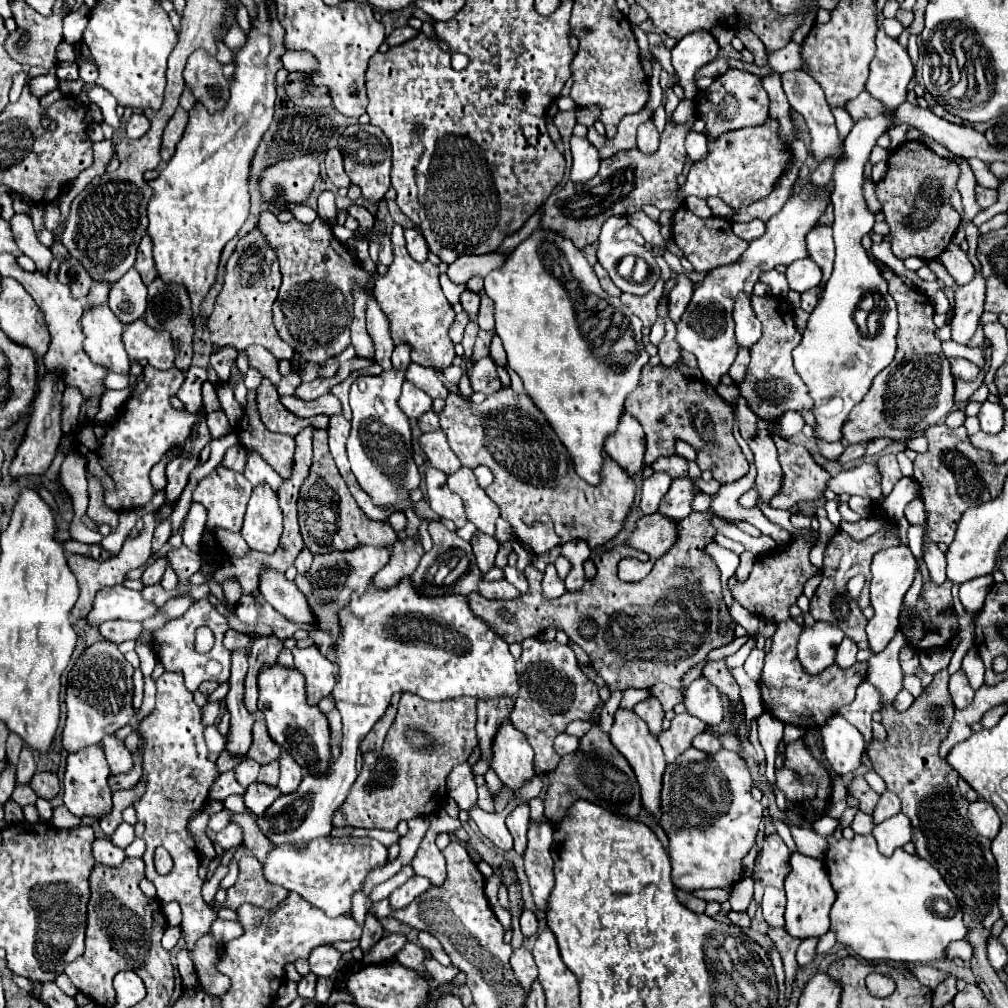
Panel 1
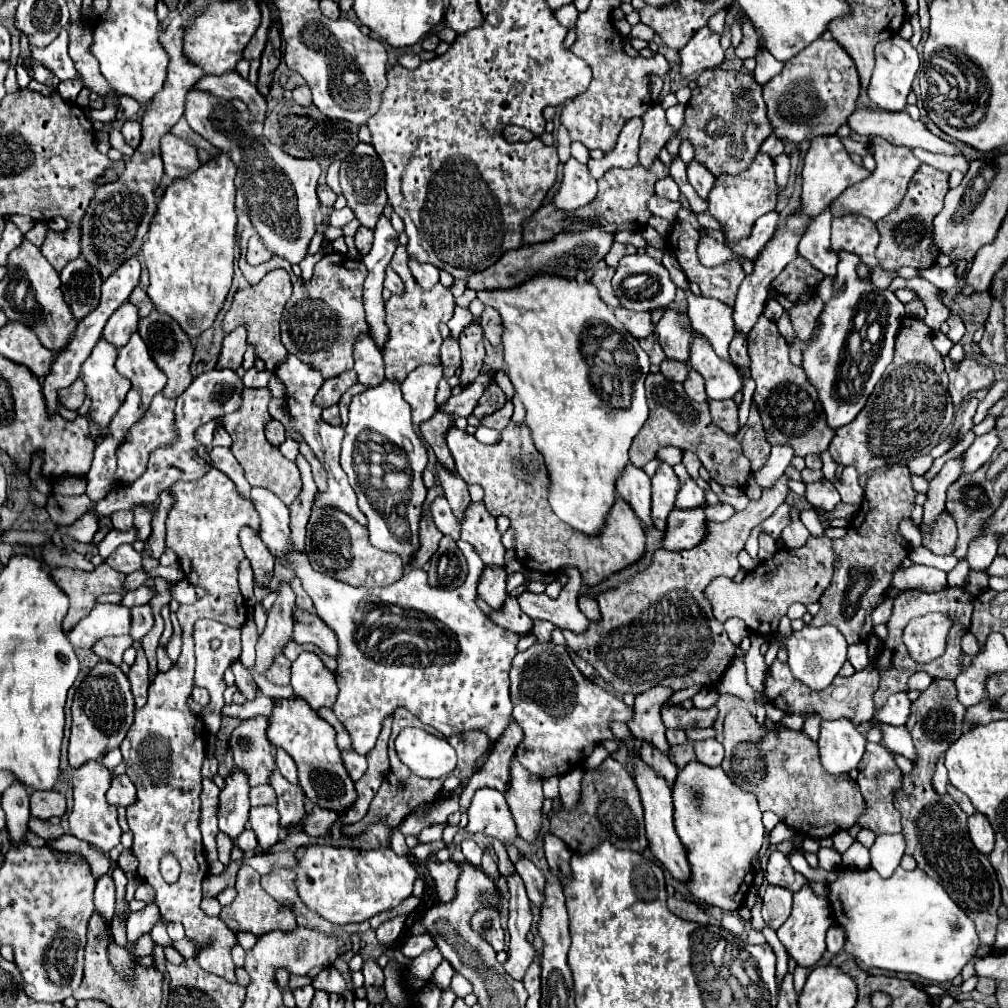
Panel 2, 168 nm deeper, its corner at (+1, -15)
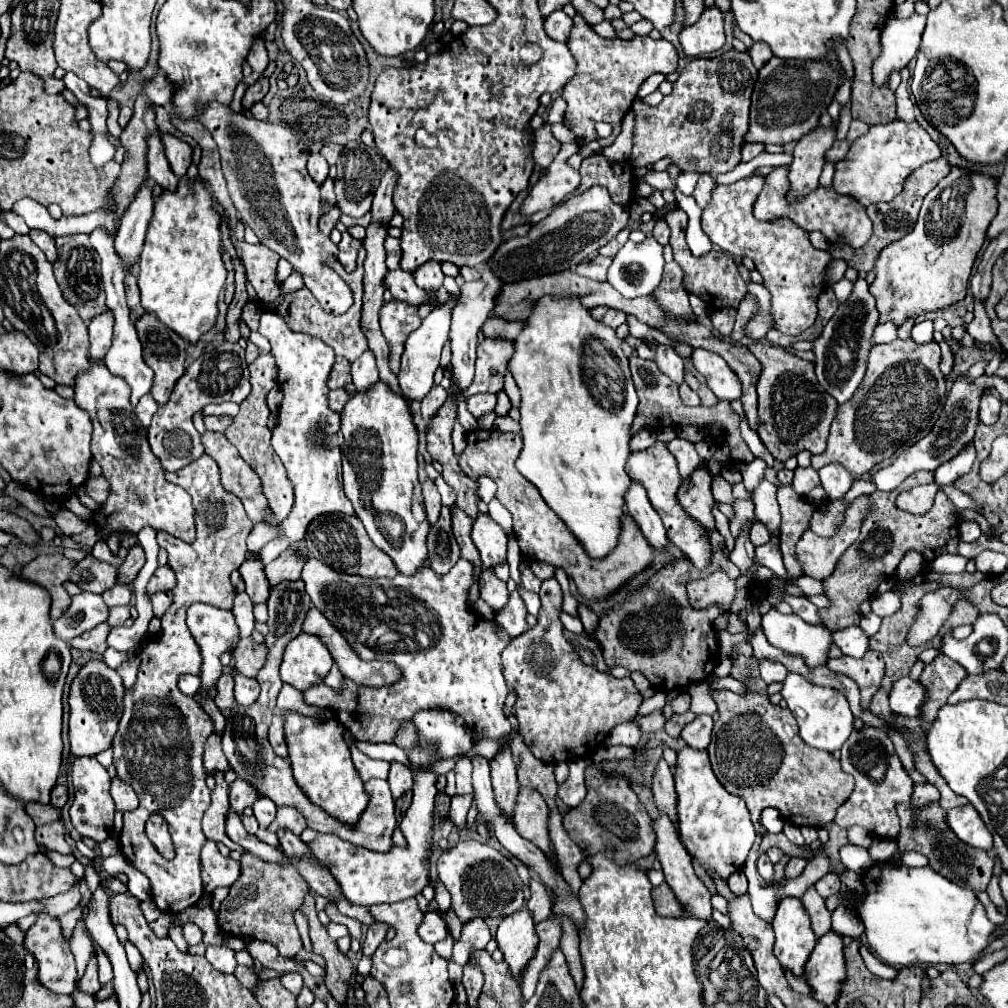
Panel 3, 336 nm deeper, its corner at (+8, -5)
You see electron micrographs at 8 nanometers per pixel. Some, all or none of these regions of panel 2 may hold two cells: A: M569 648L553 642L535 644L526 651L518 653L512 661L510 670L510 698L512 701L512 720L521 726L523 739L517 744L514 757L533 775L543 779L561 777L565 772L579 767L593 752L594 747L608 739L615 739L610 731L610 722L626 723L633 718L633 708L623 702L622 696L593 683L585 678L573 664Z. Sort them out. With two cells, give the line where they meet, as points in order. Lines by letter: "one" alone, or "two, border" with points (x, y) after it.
A: one

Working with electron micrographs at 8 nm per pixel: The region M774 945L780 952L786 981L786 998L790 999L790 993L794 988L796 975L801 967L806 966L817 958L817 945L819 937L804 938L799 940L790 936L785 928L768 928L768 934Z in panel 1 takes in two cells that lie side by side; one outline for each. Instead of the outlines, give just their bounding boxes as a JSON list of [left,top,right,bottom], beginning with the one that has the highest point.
[[768,928,801,999],[796,937,819,968]]

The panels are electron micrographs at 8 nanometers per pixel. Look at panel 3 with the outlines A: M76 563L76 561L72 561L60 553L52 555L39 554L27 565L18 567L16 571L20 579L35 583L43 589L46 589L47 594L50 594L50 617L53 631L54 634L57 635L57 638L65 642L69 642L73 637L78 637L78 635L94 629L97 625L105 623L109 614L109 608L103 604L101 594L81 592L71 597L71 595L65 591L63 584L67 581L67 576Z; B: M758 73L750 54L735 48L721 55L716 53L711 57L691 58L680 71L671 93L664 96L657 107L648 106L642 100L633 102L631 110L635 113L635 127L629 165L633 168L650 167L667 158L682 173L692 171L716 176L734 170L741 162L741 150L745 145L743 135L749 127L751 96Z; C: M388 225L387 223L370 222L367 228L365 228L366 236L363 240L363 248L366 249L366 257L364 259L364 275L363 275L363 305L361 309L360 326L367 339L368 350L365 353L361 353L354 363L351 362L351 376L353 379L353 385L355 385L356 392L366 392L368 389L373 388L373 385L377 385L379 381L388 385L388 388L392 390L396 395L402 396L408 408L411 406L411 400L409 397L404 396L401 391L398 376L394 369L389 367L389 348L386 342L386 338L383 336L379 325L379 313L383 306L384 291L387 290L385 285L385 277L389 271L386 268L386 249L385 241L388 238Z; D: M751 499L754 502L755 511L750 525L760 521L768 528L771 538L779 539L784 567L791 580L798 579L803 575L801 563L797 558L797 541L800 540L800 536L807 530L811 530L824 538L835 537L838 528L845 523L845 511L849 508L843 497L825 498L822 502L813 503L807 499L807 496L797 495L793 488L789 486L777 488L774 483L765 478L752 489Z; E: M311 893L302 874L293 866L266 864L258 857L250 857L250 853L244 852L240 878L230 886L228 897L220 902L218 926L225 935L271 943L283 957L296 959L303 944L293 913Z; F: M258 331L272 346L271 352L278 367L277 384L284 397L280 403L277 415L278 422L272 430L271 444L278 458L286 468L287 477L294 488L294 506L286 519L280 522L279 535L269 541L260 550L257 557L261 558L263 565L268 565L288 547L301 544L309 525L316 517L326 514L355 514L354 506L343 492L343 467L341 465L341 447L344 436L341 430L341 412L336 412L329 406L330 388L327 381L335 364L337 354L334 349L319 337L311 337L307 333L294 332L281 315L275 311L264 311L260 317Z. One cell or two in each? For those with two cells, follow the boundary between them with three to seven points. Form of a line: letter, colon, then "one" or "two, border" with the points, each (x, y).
A: two, border (71, 597), (62, 614), (52, 621)
B: one
C: two, border (369, 349), (378, 369), (379, 380)
D: two, border (777, 488), (775, 497), (780, 513), (778, 538)
E: one
F: one

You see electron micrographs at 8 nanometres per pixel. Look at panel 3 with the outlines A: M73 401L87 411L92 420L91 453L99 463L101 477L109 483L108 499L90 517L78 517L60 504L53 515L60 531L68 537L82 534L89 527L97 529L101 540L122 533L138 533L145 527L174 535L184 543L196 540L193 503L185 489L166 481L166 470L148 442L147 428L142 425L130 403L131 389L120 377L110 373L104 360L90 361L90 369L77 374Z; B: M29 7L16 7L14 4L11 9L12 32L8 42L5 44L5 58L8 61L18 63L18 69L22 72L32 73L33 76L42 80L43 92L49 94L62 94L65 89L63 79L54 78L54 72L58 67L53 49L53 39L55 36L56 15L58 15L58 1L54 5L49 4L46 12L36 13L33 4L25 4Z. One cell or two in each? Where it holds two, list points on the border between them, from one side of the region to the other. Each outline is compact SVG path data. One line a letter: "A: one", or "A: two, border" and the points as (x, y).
A: one
B: one

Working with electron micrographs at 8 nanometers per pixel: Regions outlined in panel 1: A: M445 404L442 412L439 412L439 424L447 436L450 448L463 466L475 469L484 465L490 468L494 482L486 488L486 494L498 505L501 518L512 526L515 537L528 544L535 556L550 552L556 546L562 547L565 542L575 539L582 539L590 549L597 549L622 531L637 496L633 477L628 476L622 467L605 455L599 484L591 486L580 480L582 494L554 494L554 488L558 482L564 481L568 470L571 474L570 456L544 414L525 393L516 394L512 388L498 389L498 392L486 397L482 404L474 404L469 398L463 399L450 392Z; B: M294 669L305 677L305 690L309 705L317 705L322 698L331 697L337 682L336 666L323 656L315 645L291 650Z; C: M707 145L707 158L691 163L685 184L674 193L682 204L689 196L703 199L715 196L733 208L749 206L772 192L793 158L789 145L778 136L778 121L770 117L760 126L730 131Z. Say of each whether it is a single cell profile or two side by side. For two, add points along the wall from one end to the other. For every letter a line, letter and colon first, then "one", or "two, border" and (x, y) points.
A: one
B: one
C: one

